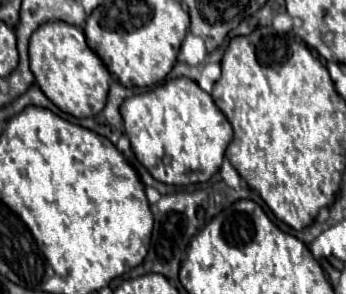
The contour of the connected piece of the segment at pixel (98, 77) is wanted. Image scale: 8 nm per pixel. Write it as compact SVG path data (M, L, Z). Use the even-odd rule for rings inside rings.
M65 22L39 26L29 42L29 60L37 86L61 112L75 118L89 118L103 110L111 76L99 56L87 46L81 28Z

